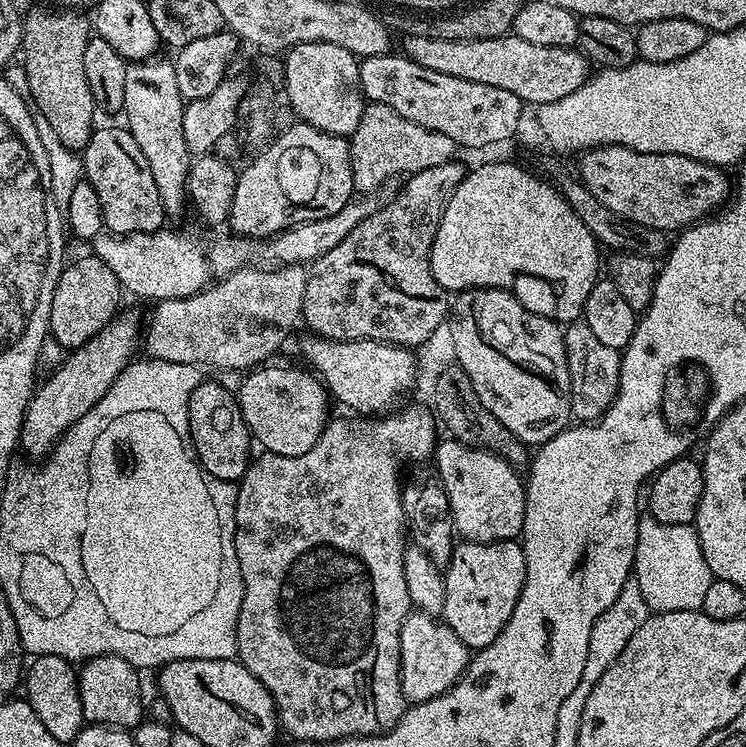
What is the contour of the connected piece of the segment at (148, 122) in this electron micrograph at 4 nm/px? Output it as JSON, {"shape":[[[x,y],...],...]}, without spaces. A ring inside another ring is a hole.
{"shape":[[[171,59],[160,60],[138,60],[129,63],[126,70],[126,98],[124,99],[123,119],[126,118],[126,127],[134,142],[142,150],[142,155],[146,157],[146,163],[150,166],[150,171],[154,173],[154,182],[158,185],[158,198],[162,198],[164,203],[165,217],[180,216],[186,212],[188,204],[188,171],[193,162],[193,156],[188,152],[186,140],[182,138],[182,114],[186,101],[178,90],[178,74],[176,65]]]}

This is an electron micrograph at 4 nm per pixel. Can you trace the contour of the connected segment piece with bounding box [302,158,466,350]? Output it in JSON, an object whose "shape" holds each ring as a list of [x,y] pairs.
{"shape":[[[456,158],[442,166],[412,173],[401,183],[404,185],[400,193],[389,204],[381,203],[376,212],[358,222],[334,250],[326,250],[326,254],[312,261],[307,269],[303,323],[308,323],[315,335],[326,340],[377,340],[413,350],[426,343],[442,328],[450,312],[449,293],[432,273],[432,243],[442,214],[465,175],[466,168]]]}

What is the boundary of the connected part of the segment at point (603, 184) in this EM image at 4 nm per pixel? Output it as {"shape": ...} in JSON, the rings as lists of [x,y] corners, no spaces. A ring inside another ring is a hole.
{"shape":[[[607,144],[604,148],[587,149],[579,160],[578,179],[584,183],[586,190],[590,190],[590,194],[594,194],[594,198],[598,198],[598,202],[602,202],[602,206],[614,210],[614,214],[622,214],[622,218],[642,222],[642,226],[650,226],[660,232],[668,232],[672,228],[683,230],[689,224],[711,217],[730,196],[730,176],[725,169],[682,154],[646,154]]]}

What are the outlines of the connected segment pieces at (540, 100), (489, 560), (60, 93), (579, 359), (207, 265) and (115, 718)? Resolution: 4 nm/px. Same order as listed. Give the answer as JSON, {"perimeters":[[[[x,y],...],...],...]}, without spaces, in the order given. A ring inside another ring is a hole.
{"perimeters":[[[[514,34],[481,40],[404,36],[402,42],[403,55],[418,62],[418,66],[438,70],[438,74],[450,74],[450,78],[466,78],[466,82],[482,82],[482,86],[510,90],[510,94],[518,94],[520,101],[528,106],[558,102],[558,98],[574,94],[590,75],[588,57],[575,47],[534,46],[534,42],[526,42]]],[[[499,540],[489,544],[460,542],[452,549],[452,557],[443,569],[446,602],[443,623],[458,634],[469,650],[490,646],[506,626],[520,597],[526,578],[526,558],[516,540]]],[[[63,6],[32,8],[26,12],[22,23],[22,57],[24,80],[28,83],[27,95],[42,120],[44,115],[43,123],[52,127],[49,128],[51,135],[62,138],[62,142],[70,149],[83,150],[92,137],[98,117],[98,109],[90,94],[86,69],[82,63],[86,42],[90,39],[89,17]]],[[[572,322],[564,328],[564,345],[570,374],[573,417],[580,422],[599,420],[601,414],[612,405],[618,394],[621,349],[603,344],[590,331],[590,326],[582,322]]],[[[139,232],[129,236],[101,234],[91,241],[91,251],[118,278],[125,293],[133,292],[144,300],[186,299],[208,288],[212,279],[212,264],[200,244],[176,232]]],[[[99,656],[83,661],[78,672],[82,714],[88,724],[107,724],[134,730],[145,719],[144,700],[140,697],[141,673],[126,658]],[[84,668],[84,669],[83,669]]]]}

